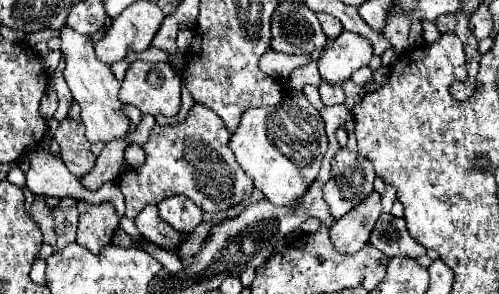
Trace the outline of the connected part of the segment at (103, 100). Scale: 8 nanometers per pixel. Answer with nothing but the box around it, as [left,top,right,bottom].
[61,27,131,143]

